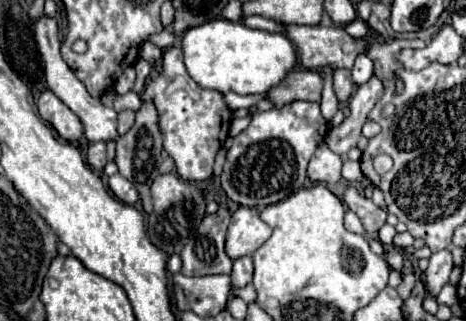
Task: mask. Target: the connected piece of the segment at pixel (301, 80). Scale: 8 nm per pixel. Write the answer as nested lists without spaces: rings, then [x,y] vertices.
[[[299,69],[291,71],[287,75],[287,81],[283,81],[283,85],[271,89],[269,99],[275,103],[275,107],[283,107],[285,103],[291,103],[295,99],[321,101],[321,89],[323,89],[323,77],[317,71]]]

